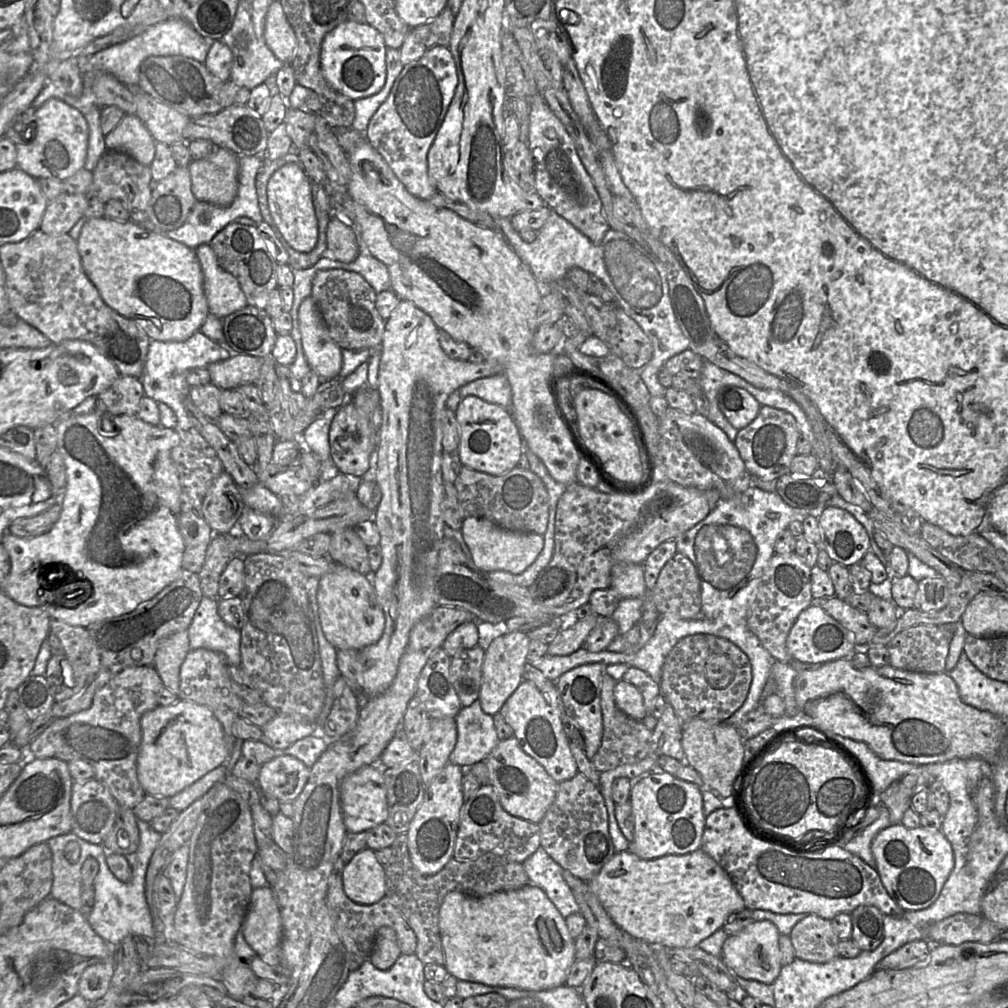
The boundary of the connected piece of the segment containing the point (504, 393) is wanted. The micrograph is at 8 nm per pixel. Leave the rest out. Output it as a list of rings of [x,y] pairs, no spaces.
[[[504,373],[476,379],[460,388],[462,398],[475,395],[512,412],[512,391]]]

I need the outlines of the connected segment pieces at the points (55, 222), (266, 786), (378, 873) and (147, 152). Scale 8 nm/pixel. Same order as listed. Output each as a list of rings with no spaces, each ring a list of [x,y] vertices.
[[[61,194],[54,201],[48,202],[39,230],[53,236],[68,234],[84,216],[88,202],[87,194]]]
[[[280,754],[261,765],[257,786],[262,793],[270,794],[279,802],[293,802],[303,790],[310,774],[299,759]]]
[[[369,847],[357,853],[345,866],[343,888],[354,902],[371,905],[386,896],[384,866]]]
[[[125,115],[117,127],[105,136],[106,149],[128,154],[150,166],[155,157],[156,141],[136,115]]]

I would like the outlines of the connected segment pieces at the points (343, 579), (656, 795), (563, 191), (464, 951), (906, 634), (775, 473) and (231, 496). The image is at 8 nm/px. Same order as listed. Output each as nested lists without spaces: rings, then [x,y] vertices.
[[[334,563],[333,568],[319,578],[317,591],[318,614],[326,639],[337,650],[360,649],[375,644],[385,627],[385,615],[377,602],[370,576]]]
[[[656,765],[656,770],[633,780],[629,798],[634,816],[634,839],[629,850],[644,860],[696,851],[705,827],[702,790],[659,769]]]
[[[540,94],[532,97],[529,102],[528,145],[535,163],[535,192],[543,199],[545,206],[567,220],[592,243],[599,244],[610,229],[603,213],[601,199],[581,162],[571,136]]]
[[[527,884],[519,889],[484,897],[451,891],[445,896],[440,908],[439,929],[445,952],[445,967],[458,980],[522,990],[548,990],[565,985],[568,971],[575,961],[575,940],[568,932],[566,919],[545,892],[534,885]]]
[[[955,623],[942,625],[919,624],[899,632],[887,645],[889,665],[910,672],[944,672],[954,627],[956,627]]]
[[[762,405],[756,418],[738,431],[734,444],[751,476],[763,481],[776,481],[790,473],[790,465],[798,454],[799,431],[796,419],[784,410]]]
[[[226,472],[215,480],[202,503],[204,517],[214,534],[229,534],[245,511],[240,487]]]

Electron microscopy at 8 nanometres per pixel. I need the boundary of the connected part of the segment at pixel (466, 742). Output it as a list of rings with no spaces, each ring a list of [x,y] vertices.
[[[480,700],[463,707],[455,717],[457,741],[449,762],[467,769],[484,761],[499,743],[493,716],[483,712]]]

